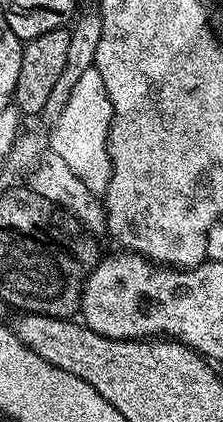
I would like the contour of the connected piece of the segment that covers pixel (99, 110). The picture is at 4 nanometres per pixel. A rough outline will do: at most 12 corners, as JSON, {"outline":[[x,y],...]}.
{"outline":[[94,68],[50,126],[50,152],[96,195],[111,178],[112,119]]}

